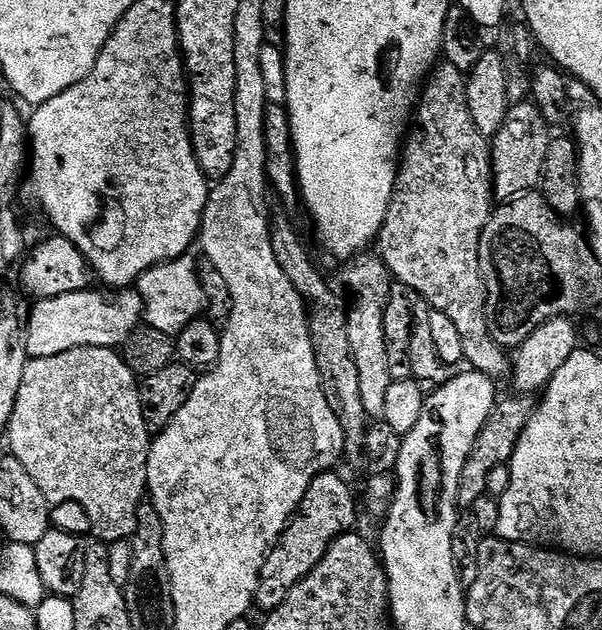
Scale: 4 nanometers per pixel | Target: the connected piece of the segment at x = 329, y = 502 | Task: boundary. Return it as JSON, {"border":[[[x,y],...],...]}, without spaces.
{"border":[[[331,470],[321,472],[316,478],[312,478],[312,486],[308,486],[308,494],[300,502],[297,512],[290,518],[290,524],[282,531],[282,539],[270,549],[266,556],[266,561],[262,567],[262,573],[258,579],[258,589],[254,592],[254,599],[257,607],[263,608],[263,613],[269,614],[274,609],[279,608],[284,602],[284,598],[301,582],[320,566],[320,558],[329,550],[330,544],[336,538],[340,538],[344,533],[351,531],[355,527],[354,523],[360,516],[360,504],[356,499],[356,492],[346,485],[346,480],[342,476],[337,476],[337,471]]]}

